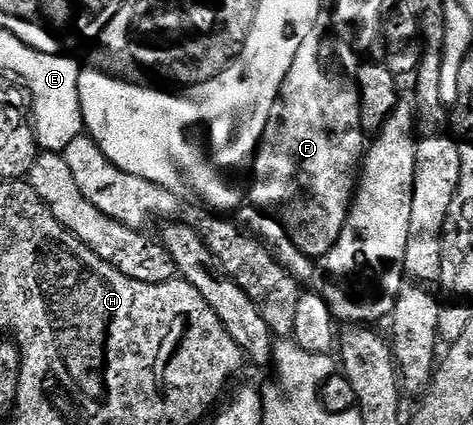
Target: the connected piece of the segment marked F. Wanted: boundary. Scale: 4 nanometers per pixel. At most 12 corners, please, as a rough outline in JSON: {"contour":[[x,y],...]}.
{"contour":[[312,31],[271,105],[252,206],[310,257],[367,150],[358,52]]}

